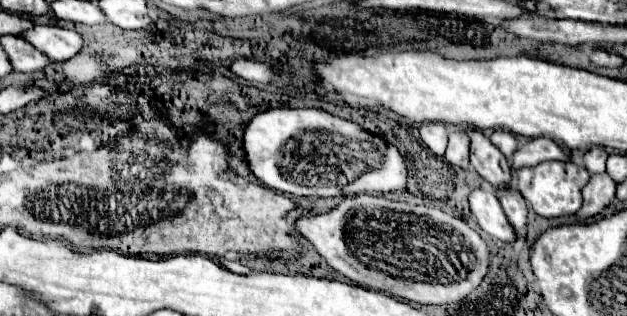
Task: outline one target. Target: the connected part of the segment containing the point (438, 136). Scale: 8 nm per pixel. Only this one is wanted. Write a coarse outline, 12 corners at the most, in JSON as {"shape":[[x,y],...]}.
{"shape":[[439,122],[419,126],[423,142],[437,156],[447,148],[447,132]]}

